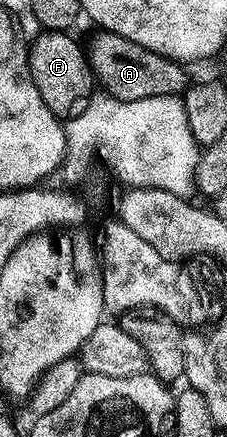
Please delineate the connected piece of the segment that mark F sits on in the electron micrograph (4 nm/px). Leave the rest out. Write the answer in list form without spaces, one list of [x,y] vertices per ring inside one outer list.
[[[41,30],[40,34],[31,40],[28,49],[30,77],[34,77],[34,85],[38,93],[42,93],[42,101],[46,101],[46,105],[58,117],[71,116],[77,110],[78,104],[93,94],[92,66],[88,64],[85,48],[81,44],[79,47],[72,37],[67,31]]]

